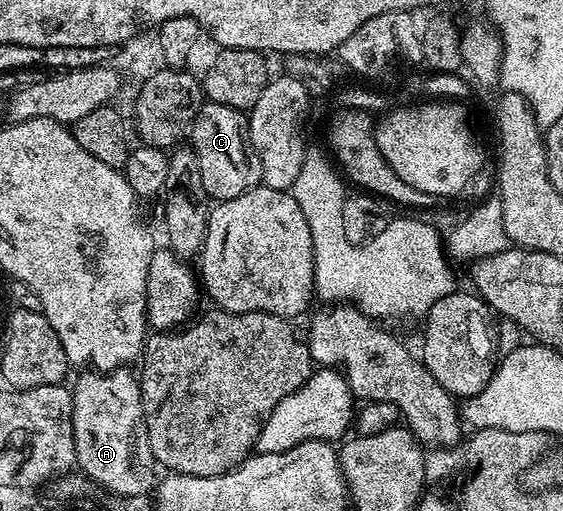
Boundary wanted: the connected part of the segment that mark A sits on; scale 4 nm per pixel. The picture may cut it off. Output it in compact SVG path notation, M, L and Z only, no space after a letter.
M121 369L118 371L109 371L107 373L84 373L77 381L76 387L71 388L72 392L72 440L76 446L76 467L89 479L96 482L97 488L114 495L147 495L157 486L158 483L158 464L154 453L150 449L150 441L146 433L146 417L144 416L144 396L140 393L140 380L135 374L131 375L131 370Z

